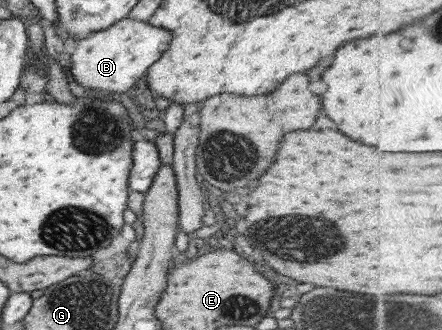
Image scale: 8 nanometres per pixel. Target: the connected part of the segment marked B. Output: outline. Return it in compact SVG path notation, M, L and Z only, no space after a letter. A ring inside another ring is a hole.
M125 17L105 30L91 32L77 40L70 54L69 72L73 80L85 88L126 93L167 48L167 38L170 38L168 30Z

